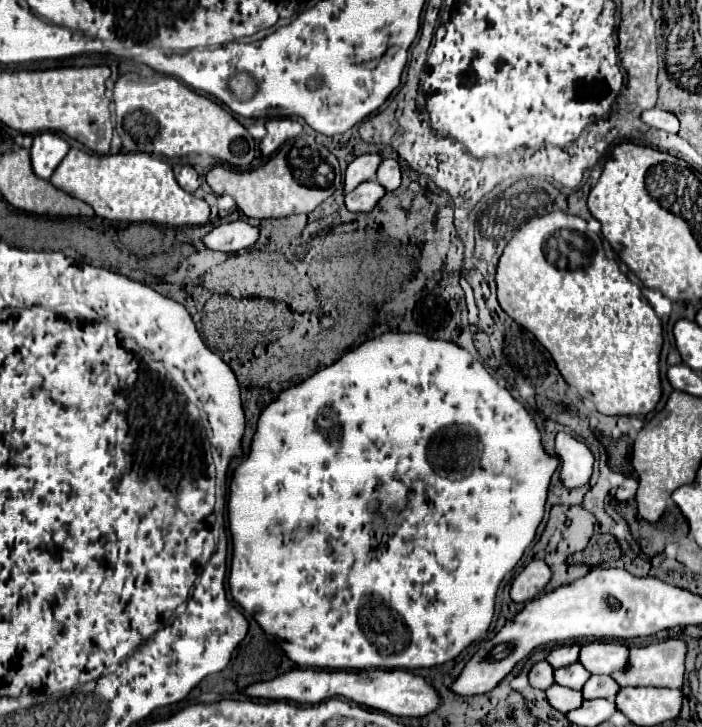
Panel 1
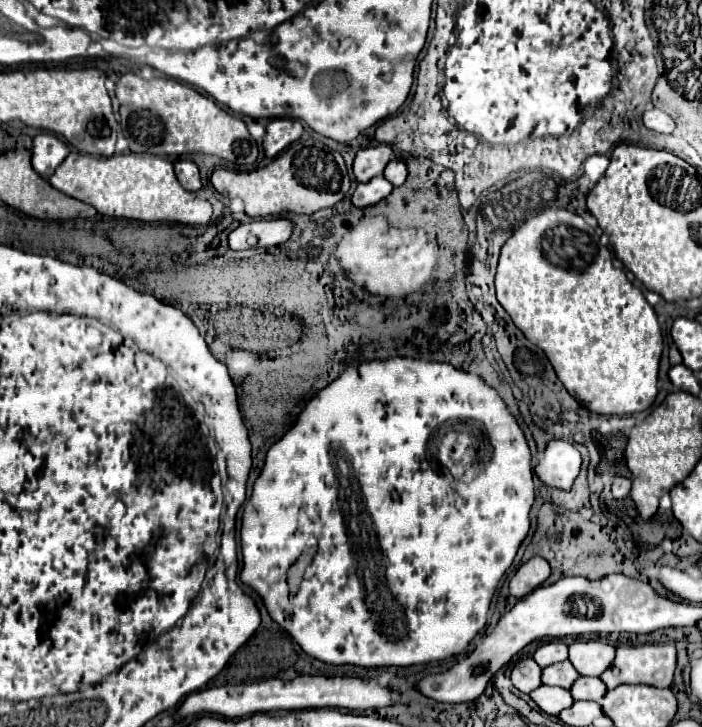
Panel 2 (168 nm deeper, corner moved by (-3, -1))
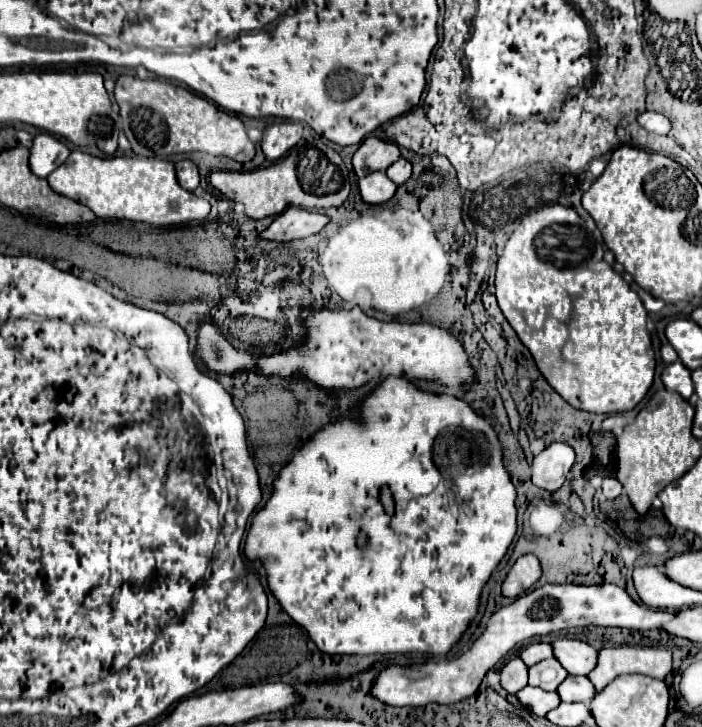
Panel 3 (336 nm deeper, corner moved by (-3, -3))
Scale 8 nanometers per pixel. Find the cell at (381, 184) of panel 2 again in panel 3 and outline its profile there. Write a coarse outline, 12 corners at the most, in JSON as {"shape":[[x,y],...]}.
{"shape":[[375,171],[359,179],[365,203],[379,205],[395,195],[397,185]]}

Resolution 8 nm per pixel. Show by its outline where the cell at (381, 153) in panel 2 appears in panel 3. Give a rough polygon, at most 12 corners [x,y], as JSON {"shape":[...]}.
{"shape":[[367,137],[353,155],[357,177],[385,171],[399,157],[395,143]]}

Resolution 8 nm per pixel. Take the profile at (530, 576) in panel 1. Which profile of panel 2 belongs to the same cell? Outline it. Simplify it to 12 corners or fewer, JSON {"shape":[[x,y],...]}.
{"shape":[[533,557],[513,575],[509,591],[521,599],[551,575],[543,557]]}

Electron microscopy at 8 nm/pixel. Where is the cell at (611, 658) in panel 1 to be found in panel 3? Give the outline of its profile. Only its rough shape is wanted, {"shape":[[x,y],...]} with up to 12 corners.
{"shape":[[559,637],[553,657],[569,675],[587,675],[597,649],[579,639]]}

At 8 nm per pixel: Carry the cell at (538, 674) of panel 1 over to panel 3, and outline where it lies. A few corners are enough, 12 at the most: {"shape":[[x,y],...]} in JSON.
{"shape":[[515,657],[501,669],[501,687],[515,695],[527,685],[527,665]]}

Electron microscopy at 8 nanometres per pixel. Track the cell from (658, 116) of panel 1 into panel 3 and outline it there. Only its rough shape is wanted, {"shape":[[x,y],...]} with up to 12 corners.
{"shape":[[645,111],[639,125],[651,133],[667,135],[671,123],[665,115]]}

